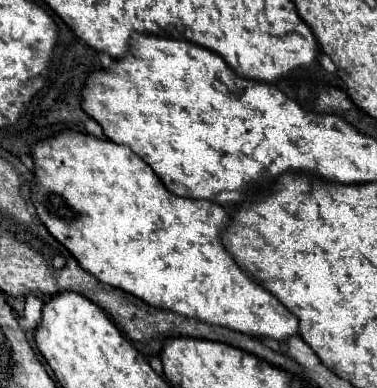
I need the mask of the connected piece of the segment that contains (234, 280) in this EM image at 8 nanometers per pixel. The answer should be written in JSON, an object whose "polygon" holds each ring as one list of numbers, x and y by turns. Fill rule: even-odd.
{"polygon":[[64,131,64,133,58,133,54,137,40,139,38,143,32,145,30,151,32,151,32,159,34,159,34,185,30,189,30,201,36,207,36,215,46,225,50,235,54,235,70,253,74,253,74,257,82,265,82,269,92,273,98,281,108,283,108,285,118,287,118,289,124,289,126,293,132,293,132,295,140,297,148,305,154,305,154,307,160,307,160,309,170,309,174,313,182,313,184,317,210,321,212,325,222,325,222,327,228,327,228,329,234,329,234,331,240,331,240,333,246,333,246,335,252,335,252,337,272,337,276,341,284,341,292,335,298,335,296,317,274,295,270,295,264,287,250,281,238,269,238,265,234,263,230,253,226,253,226,249,222,247,220,233,228,225,228,219,230,219,228,211,224,207,220,207,220,205,216,205,208,199,188,199,188,197,178,197,178,195,170,193,162,185,158,175,152,173,150,165,146,165,128,145,118,145,118,143,112,143,110,139,98,139,94,135,88,135,88,133]]}

